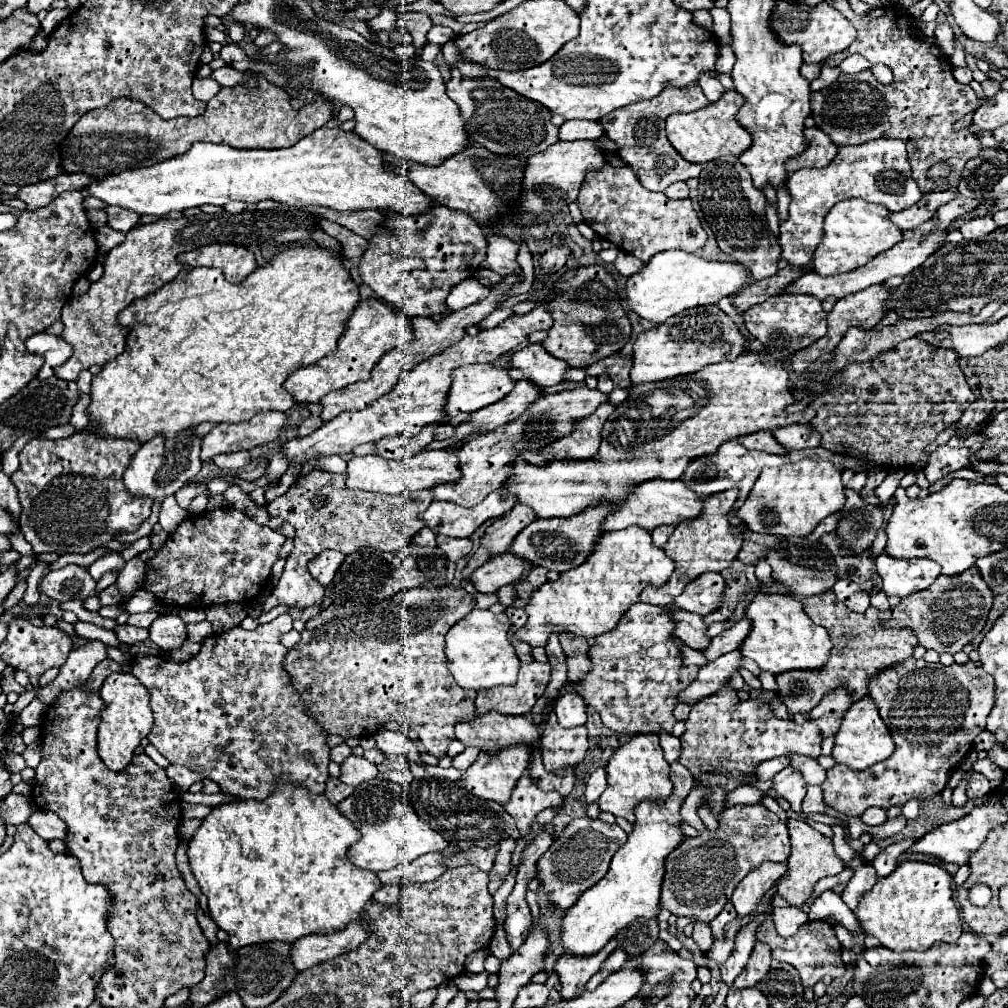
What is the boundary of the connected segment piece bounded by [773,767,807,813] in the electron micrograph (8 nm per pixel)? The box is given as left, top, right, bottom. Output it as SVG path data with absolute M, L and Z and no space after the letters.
M791 767L779 771L775 777L773 777L773 789L777 791L777 795L785 797L789 803L791 803L791 809L801 813L801 801L805 797L805 783L801 779L801 775L797 775L797 771L793 771Z

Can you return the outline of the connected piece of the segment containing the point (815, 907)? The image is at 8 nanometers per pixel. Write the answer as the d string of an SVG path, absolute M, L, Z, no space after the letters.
M831 889L821 893L819 899L813 901L811 911L809 911L809 919L823 919L827 915L833 915L851 933L861 933L861 925L855 921L853 911L841 899L841 893L831 891Z

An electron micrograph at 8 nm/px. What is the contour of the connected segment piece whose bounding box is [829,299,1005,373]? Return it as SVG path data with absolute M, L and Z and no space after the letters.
M995 299L991 303L987 303L977 315L971 315L971 313L957 313L957 311L943 311L939 315L931 315L931 317L915 317L915 319L899 319L895 325L889 325L889 327L873 327L873 329L863 329L863 327L851 327L847 331L847 335L841 339L841 343L837 345L835 349L835 357L829 365L829 371L841 371L847 363L851 361L865 361L865 359L873 359L873 355L881 353L881 351L887 351L891 347L895 347L899 341L903 339L909 339L909 337L915 337L919 331L935 331L937 327L941 325L971 325L971 323L985 323L1005 301L1003 299Z

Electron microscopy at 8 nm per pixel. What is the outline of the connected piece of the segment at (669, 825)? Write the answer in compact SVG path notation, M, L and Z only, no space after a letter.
M681 763L671 765L673 793L663 803L639 803L635 829L629 833L627 843L613 855L607 875L585 891L573 907L569 907L561 921L561 945L567 955L591 957L599 953L627 923L637 917L659 915L659 891L663 881L663 861L681 843L679 807L695 785L693 775Z

